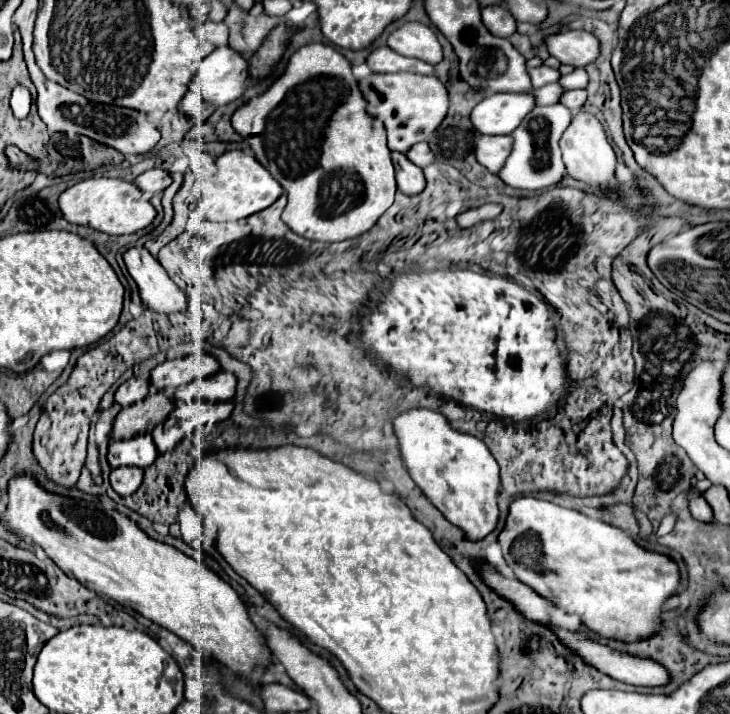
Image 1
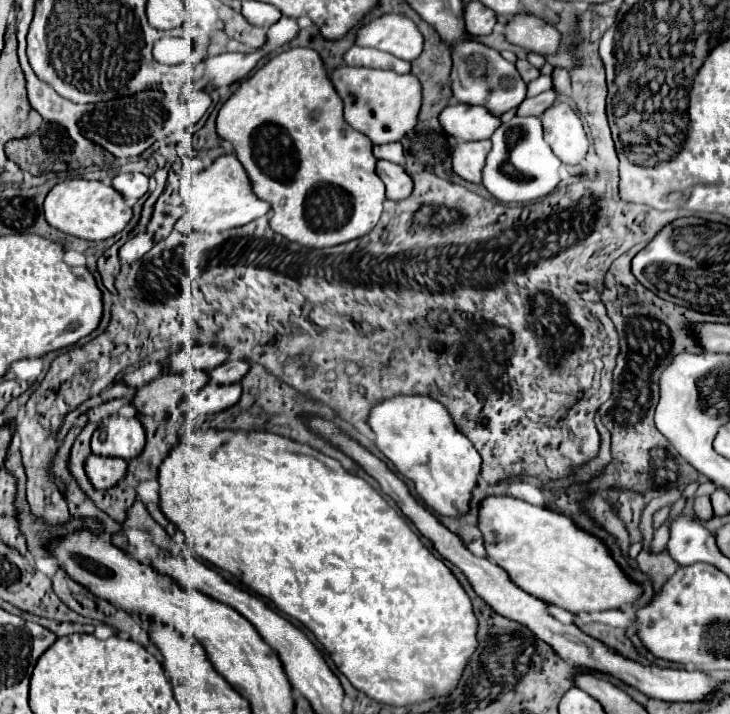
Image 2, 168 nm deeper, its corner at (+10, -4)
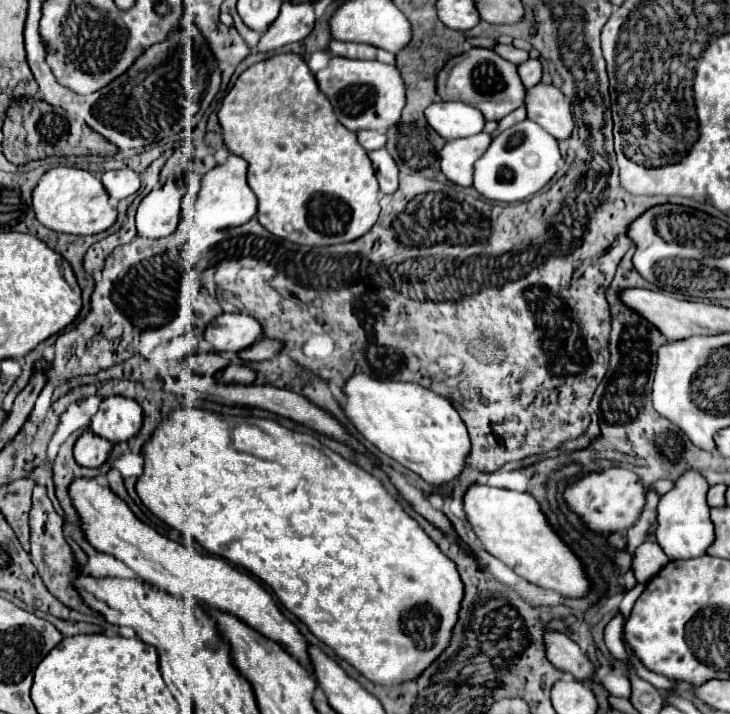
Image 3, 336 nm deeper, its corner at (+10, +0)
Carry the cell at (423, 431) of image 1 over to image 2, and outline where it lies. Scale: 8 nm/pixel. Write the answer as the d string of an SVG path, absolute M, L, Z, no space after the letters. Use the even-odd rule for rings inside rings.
M392 396L374 404L368 416L368 426L376 434L378 450L396 466L396 470L410 478L418 496L444 516L464 514L472 498L472 488L478 482L482 458L472 442L458 432L448 410L430 396Z

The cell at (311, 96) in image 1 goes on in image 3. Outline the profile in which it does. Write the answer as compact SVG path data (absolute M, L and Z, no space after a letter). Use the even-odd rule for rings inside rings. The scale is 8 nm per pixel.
M284 52L282 66L270 56L242 72L224 96L218 120L230 152L248 162L248 186L258 198L256 216L274 236L294 244L332 246L352 242L376 224L380 188L368 152L360 146L356 134L338 122L328 98L320 92L314 74L300 54Z

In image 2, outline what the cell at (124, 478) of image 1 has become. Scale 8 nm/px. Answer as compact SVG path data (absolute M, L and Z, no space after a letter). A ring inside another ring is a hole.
M90 454L84 460L84 472L94 488L108 490L112 488L122 474L126 472L126 460L122 458L106 458L98 454Z

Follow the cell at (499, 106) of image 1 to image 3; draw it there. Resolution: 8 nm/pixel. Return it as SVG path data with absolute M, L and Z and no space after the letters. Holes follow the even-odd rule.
M434 102L426 108L426 120L446 140L474 136L486 122L478 108L462 102Z

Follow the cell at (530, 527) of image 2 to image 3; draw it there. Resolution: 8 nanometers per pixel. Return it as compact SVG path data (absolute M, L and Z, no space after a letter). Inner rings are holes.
M474 484L464 494L464 512L474 534L484 544L486 552L502 560L524 580L554 590L566 598L584 598L592 588L584 564L572 548L554 532L546 514L530 494Z

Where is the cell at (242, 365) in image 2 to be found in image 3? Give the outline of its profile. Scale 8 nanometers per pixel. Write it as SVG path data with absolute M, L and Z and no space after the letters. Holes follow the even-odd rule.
M258 340L252 346L248 346L246 350L240 350L238 358L242 362L262 362L262 360L272 358L280 350L280 346L282 344L276 340Z

